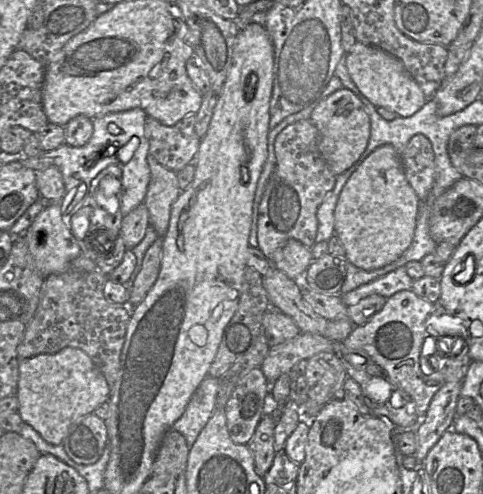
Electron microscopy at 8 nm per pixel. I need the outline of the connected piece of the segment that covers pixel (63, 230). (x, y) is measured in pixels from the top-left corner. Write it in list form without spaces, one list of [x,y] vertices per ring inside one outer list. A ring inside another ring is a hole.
[[[61,203],[46,205],[36,216],[24,233],[28,249],[34,263],[43,278],[51,274],[66,273],[71,269],[71,261],[82,254],[81,248],[71,231],[71,224],[63,221]]]

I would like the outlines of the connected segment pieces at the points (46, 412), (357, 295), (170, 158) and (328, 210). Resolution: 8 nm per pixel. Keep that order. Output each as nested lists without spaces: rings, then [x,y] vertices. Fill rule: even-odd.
[[[65,347],[54,354],[39,354],[27,359],[19,359],[19,381],[16,396],[19,401],[18,413],[22,420],[36,430],[49,444],[60,445],[70,426],[80,417],[91,414],[101,404],[108,402],[110,387],[98,367],[81,349]]]
[[[400,267],[341,295],[341,298],[346,306],[355,305],[361,299],[373,294],[379,294],[388,299],[399,291],[411,290],[413,281],[405,267]]]
[[[196,114],[185,116],[172,126],[147,116],[145,136],[149,141],[149,155],[175,172],[192,163],[201,141],[195,123]]]
[[[352,167],[342,174],[336,176],[336,182],[333,189],[327,194],[317,210],[317,234],[315,243],[328,241],[335,233],[334,229],[334,210],[339,198],[339,194],[348,181],[351,174],[356,170]]]

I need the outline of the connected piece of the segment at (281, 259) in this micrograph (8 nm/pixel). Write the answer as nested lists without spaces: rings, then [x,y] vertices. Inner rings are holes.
[[[296,239],[287,240],[273,256],[273,265],[291,279],[302,279],[313,261],[311,248]]]

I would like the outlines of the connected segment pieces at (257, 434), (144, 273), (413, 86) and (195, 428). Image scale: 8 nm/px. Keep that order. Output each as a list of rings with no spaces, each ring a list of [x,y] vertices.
[[[264,414],[247,444],[254,457],[255,471],[261,477],[264,477],[269,471],[277,453],[274,448],[276,423],[277,419],[271,414]]]
[[[158,237],[146,251],[141,269],[133,282],[128,306],[137,306],[155,283],[159,271],[162,253],[162,238]]]
[[[357,41],[345,57],[350,78],[362,95],[375,107],[384,107],[396,112],[399,116],[409,117],[426,103],[427,97],[403,63],[381,48]]]
[[[209,375],[191,396],[182,416],[175,421],[172,430],[181,433],[190,449],[216,409],[219,379]]]

